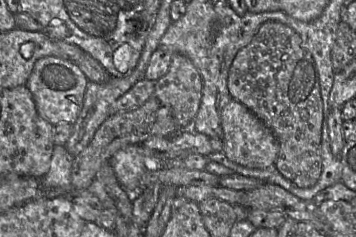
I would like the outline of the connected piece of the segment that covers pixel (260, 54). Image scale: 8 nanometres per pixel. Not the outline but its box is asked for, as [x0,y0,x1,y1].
[227,20,323,188]

